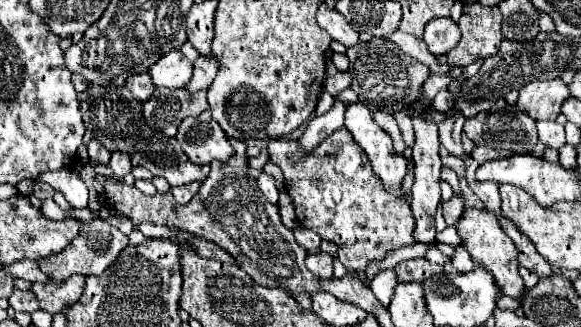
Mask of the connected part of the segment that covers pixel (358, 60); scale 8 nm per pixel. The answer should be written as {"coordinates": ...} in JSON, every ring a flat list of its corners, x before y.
{"coordinates":[[374,38,360,46,352,46,352,48,348,48,346,56,352,64,350,88,358,94,358,98,362,102,366,102,366,106,370,106,372,112,394,114,394,112,406,108,408,102,412,102,420,96,422,84,430,76,430,68,426,64,414,60,412,56,404,54,396,44,382,40,382,38]]}

